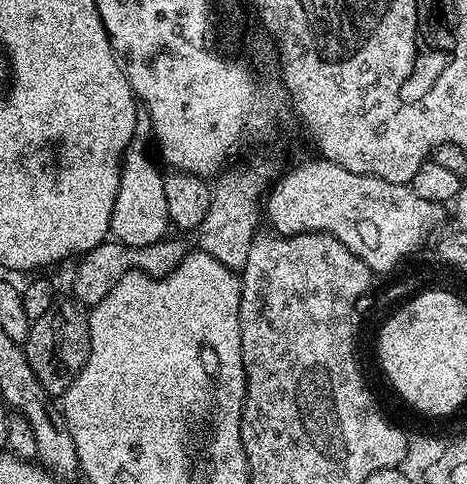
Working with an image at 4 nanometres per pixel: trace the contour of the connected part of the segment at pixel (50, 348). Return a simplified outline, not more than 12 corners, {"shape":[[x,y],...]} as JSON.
{"shape":[[57,300],[24,340],[49,395],[71,390],[90,355],[88,313]]}

